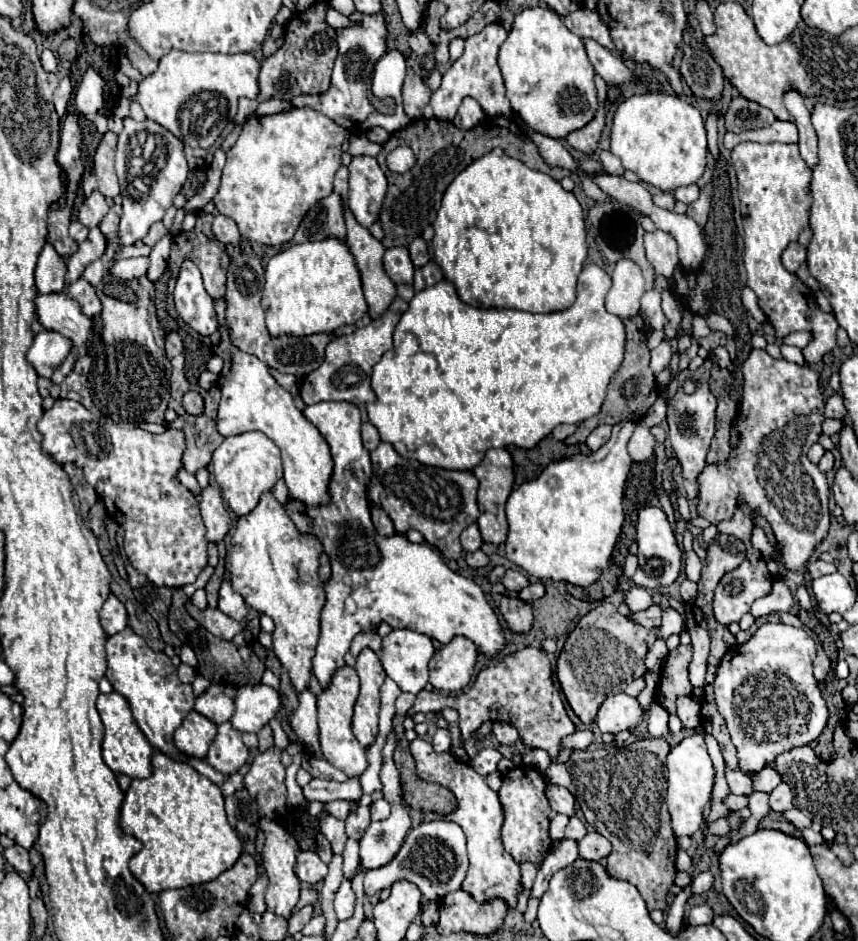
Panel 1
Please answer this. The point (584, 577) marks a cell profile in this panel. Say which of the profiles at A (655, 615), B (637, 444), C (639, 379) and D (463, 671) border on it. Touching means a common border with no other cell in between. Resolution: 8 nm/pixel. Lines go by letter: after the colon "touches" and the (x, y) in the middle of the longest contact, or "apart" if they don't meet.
A: apart
B: touches (628, 442)
C: touches (624, 421)
D: apart

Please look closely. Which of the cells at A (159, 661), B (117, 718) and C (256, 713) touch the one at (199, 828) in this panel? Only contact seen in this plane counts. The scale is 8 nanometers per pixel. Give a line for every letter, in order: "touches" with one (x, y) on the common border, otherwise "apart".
A: touches (170, 757)
B: touches (151, 769)
C: apart

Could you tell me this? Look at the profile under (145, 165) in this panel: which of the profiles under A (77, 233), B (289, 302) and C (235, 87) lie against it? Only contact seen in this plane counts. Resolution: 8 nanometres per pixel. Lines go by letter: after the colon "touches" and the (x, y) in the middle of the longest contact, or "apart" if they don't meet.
A: apart
B: apart
C: touches (167, 129)

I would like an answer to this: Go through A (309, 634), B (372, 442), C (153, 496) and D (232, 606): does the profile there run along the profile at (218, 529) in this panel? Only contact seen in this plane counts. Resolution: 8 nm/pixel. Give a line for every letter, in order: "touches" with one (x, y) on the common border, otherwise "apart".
A: touches (231, 529)
B: apart
C: touches (203, 522)
D: apart

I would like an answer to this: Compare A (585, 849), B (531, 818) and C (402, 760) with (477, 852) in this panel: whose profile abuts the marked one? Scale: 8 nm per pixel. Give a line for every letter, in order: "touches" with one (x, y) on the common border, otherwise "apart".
A: apart
B: touches (501, 829)
C: touches (433, 782)

